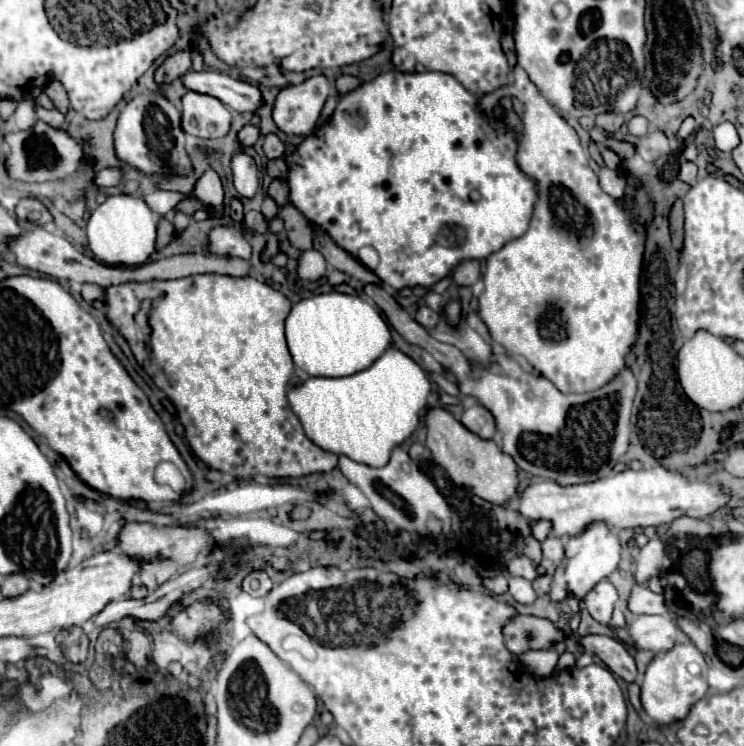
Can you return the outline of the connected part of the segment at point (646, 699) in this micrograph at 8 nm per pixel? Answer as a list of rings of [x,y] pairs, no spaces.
[[[679,642],[673,650],[665,652],[663,656],[655,656],[653,662],[649,664],[649,668],[647,668],[647,672],[645,672],[645,680],[643,680],[643,684],[641,684],[641,704],[643,704],[643,710],[649,714],[649,718],[651,718],[653,722],[657,722],[659,726],[671,726],[671,724],[683,720],[683,718],[687,716],[689,708],[691,708],[699,698],[705,696],[705,692],[707,692],[707,688],[709,688],[707,682],[705,682],[705,674],[703,674],[703,676],[693,676],[693,674],[689,672],[689,668],[687,668],[691,662],[703,662],[703,666],[705,666],[703,654],[701,654],[691,642]]]

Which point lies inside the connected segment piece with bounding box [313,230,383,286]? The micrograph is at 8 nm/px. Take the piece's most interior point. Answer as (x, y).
(336, 257)

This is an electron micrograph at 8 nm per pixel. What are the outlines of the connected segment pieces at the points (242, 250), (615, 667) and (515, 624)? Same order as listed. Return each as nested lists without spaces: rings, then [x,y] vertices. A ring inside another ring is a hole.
[[[239,224],[227,228],[213,228],[209,234],[209,250],[215,254],[229,254],[237,258],[251,258],[251,246],[243,236]]]
[[[571,634],[573,640],[591,654],[597,654],[607,668],[621,676],[625,682],[633,682],[637,676],[637,668],[635,668],[635,660],[633,656],[627,652],[627,648],[617,640],[617,638],[609,638],[609,636],[597,636],[597,634],[587,634],[587,636],[577,636]]]
[[[521,614],[505,626],[503,634],[507,648],[513,654],[523,654],[527,650],[551,650],[559,640],[565,640],[567,636],[551,620]]]

